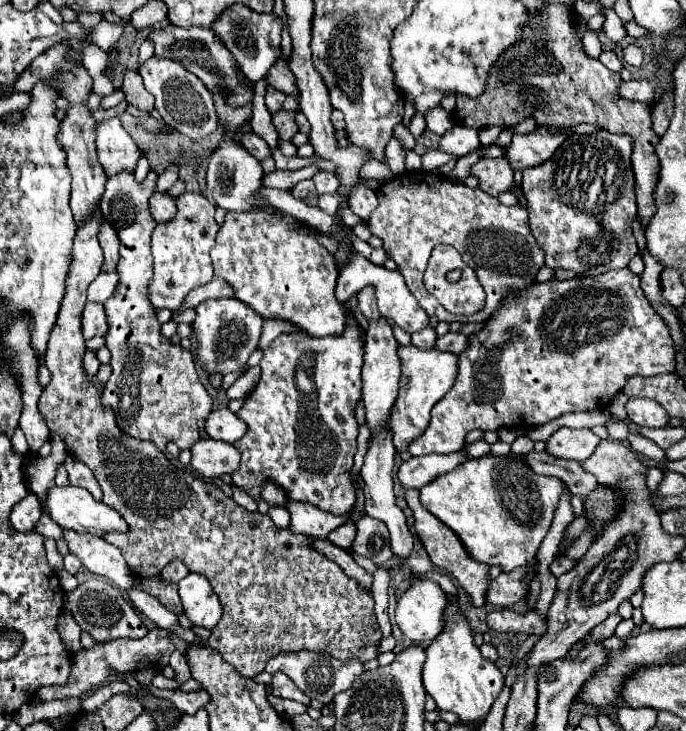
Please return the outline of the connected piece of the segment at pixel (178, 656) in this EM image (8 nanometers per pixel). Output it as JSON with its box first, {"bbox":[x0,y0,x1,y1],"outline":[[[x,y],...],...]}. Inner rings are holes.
{"bbox":[169,651,191,685],"outline":[[[175,651],[175,653],[171,655],[171,663],[169,663],[169,665],[173,667],[173,671],[175,671],[175,677],[173,677],[173,679],[175,679],[179,685],[183,685],[183,683],[189,681],[191,671],[189,671],[189,665],[187,665],[185,655],[183,655],[181,651]]]}

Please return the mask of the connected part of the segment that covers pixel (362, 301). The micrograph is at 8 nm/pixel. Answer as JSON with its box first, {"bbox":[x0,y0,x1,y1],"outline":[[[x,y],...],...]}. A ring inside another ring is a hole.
{"bbox":[359,285,379,319],"outline":[[[367,285],[367,287],[363,287],[361,291],[359,291],[359,307],[361,307],[361,311],[363,311],[363,315],[365,315],[365,319],[373,319],[373,317],[379,317],[379,311],[377,311],[377,301],[375,301],[375,293],[373,293],[375,289],[371,287],[371,285]]]}

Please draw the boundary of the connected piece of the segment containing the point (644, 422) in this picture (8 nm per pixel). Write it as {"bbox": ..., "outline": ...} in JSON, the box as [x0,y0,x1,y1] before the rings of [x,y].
{"bbox":[627,399,669,427],"outline":[[[629,399],[627,401],[627,415],[641,427],[665,427],[669,415],[665,415],[663,407],[649,399]]]}

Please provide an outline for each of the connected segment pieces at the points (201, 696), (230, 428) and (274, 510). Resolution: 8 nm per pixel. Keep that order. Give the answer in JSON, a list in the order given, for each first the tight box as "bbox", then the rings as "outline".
[{"bbox":[167,691,209,715],"outline":[[[169,691],[167,699],[171,699],[177,709],[181,709],[183,713],[193,715],[197,709],[205,707],[205,703],[209,701],[209,693],[207,691]]]},{"bbox":[205,407,247,443],"outline":[[[229,407],[211,411],[211,415],[205,421],[205,431],[211,439],[225,441],[225,443],[237,443],[245,433],[247,425],[239,419],[237,413],[229,411]]]},{"bbox":[268,506,290,529],"outline":[[[276,506],[270,507],[268,514],[277,527],[284,529],[290,525],[290,514],[286,508]]]}]

